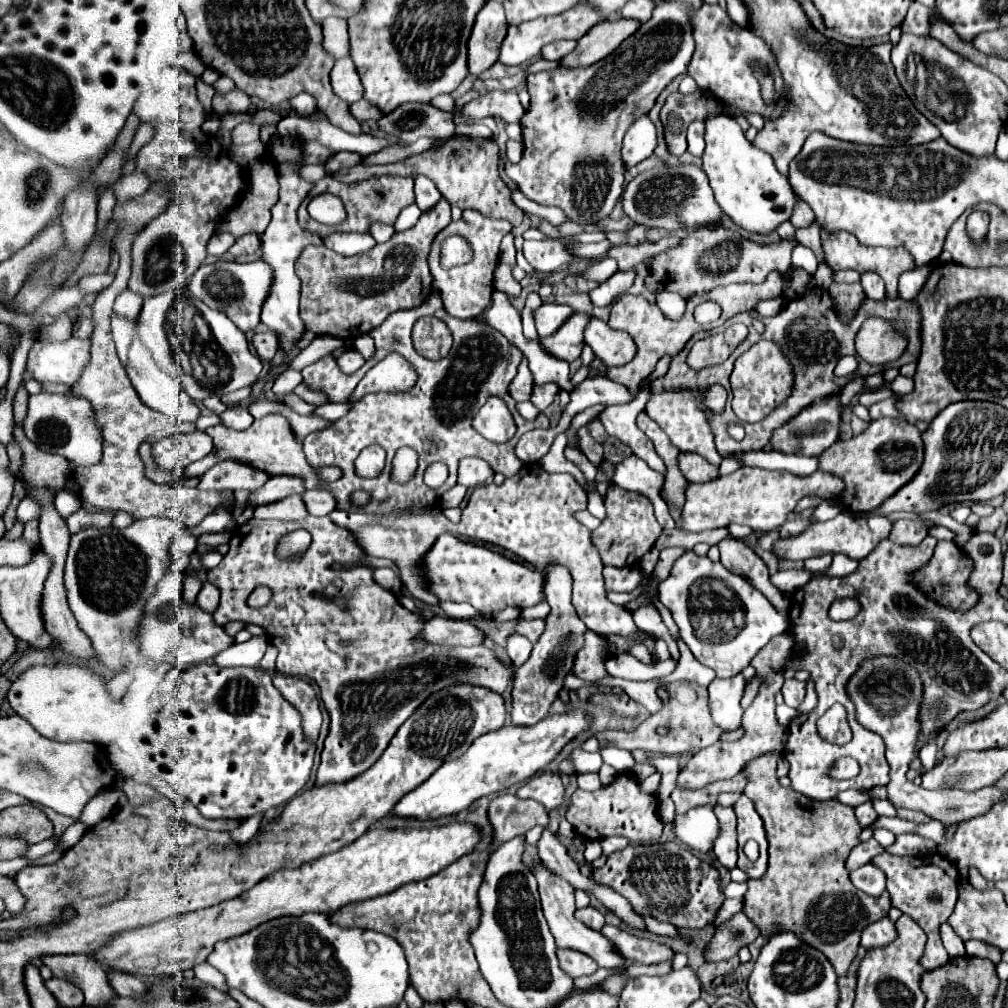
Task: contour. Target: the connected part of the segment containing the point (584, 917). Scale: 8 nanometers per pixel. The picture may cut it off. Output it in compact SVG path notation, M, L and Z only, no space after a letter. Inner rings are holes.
M590 905L590 907L586 907L586 909L576 909L574 917L576 917L578 921L582 921L584 925L588 925L590 929L600 931L600 911L598 911L596 907Z

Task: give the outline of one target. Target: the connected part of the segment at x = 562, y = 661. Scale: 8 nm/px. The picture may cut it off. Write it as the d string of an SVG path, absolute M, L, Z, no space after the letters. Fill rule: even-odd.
M562 565L548 567L544 593L552 611L544 619L546 629L540 635L538 643L534 645L530 659L522 667L518 667L514 675L514 687L512 687L512 723L514 725L536 725L540 719L548 715L550 705L554 703L560 689L564 687L564 677L572 673L576 653L582 649L584 633L588 631L588 627L578 617L572 605L572 577L568 569L564 569Z

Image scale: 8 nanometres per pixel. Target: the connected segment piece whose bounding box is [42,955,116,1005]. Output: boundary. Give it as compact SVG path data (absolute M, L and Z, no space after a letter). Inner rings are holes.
M46 955L42 963L48 965L56 977L80 987L88 1005L106 1005L116 995L108 985L106 969L92 955Z

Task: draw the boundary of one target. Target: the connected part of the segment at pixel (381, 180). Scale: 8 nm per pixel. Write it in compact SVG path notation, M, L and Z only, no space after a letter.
M326 177L322 181L316 183L316 189L312 189L312 193L308 195L308 199L304 203L308 203L312 197L322 195L322 193L332 193L336 197L340 197L346 205L348 211L348 219L340 225L334 227L334 231L348 231L348 233L368 233L370 225L374 221L378 223L394 223L398 213L414 203L414 193L412 193L412 177L378 177L372 181L362 181L360 185L340 185L340 181L336 181L334 177Z

